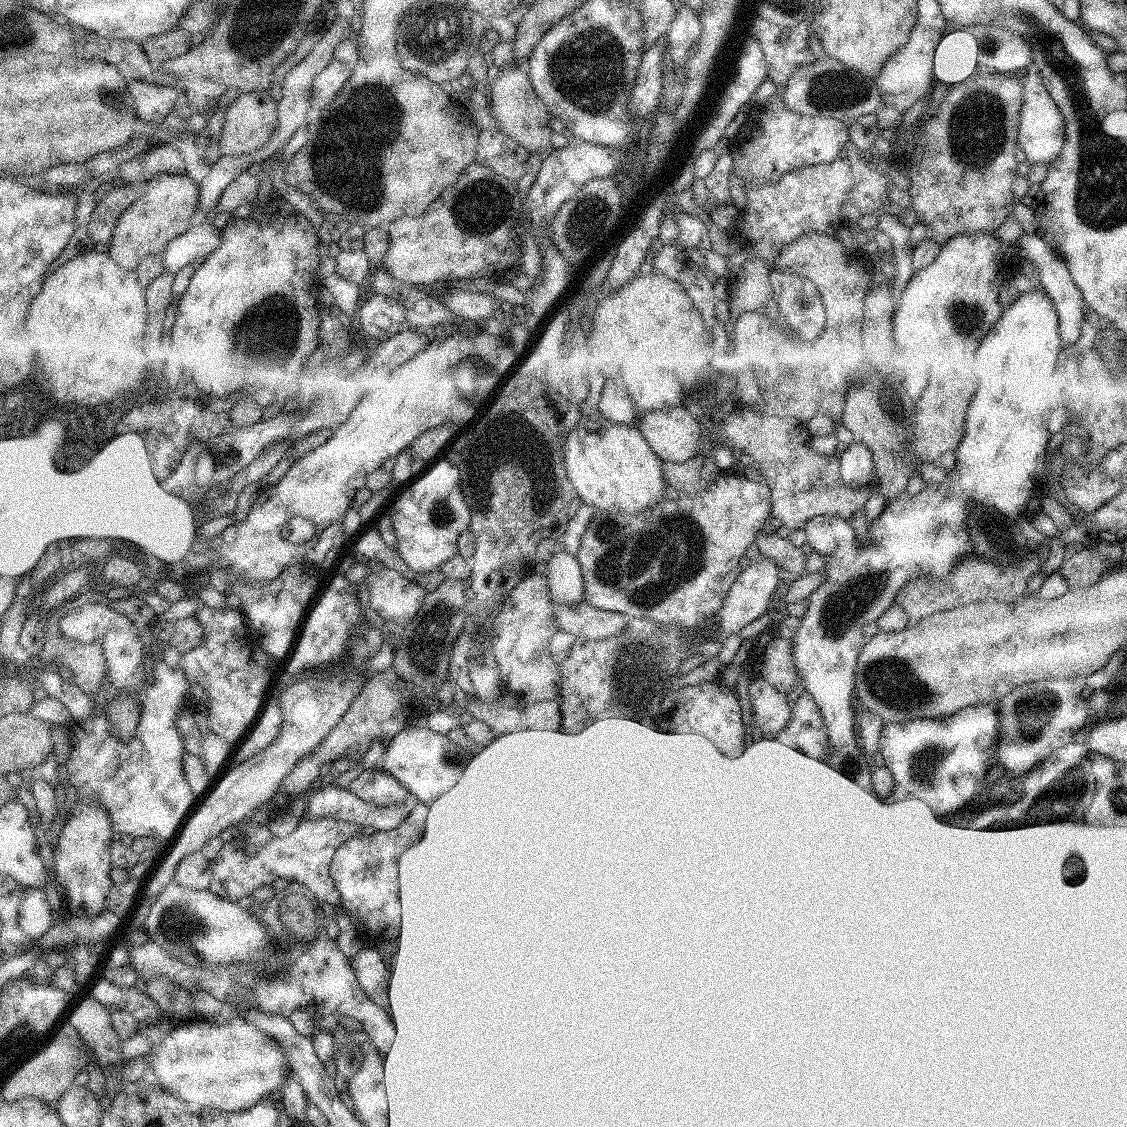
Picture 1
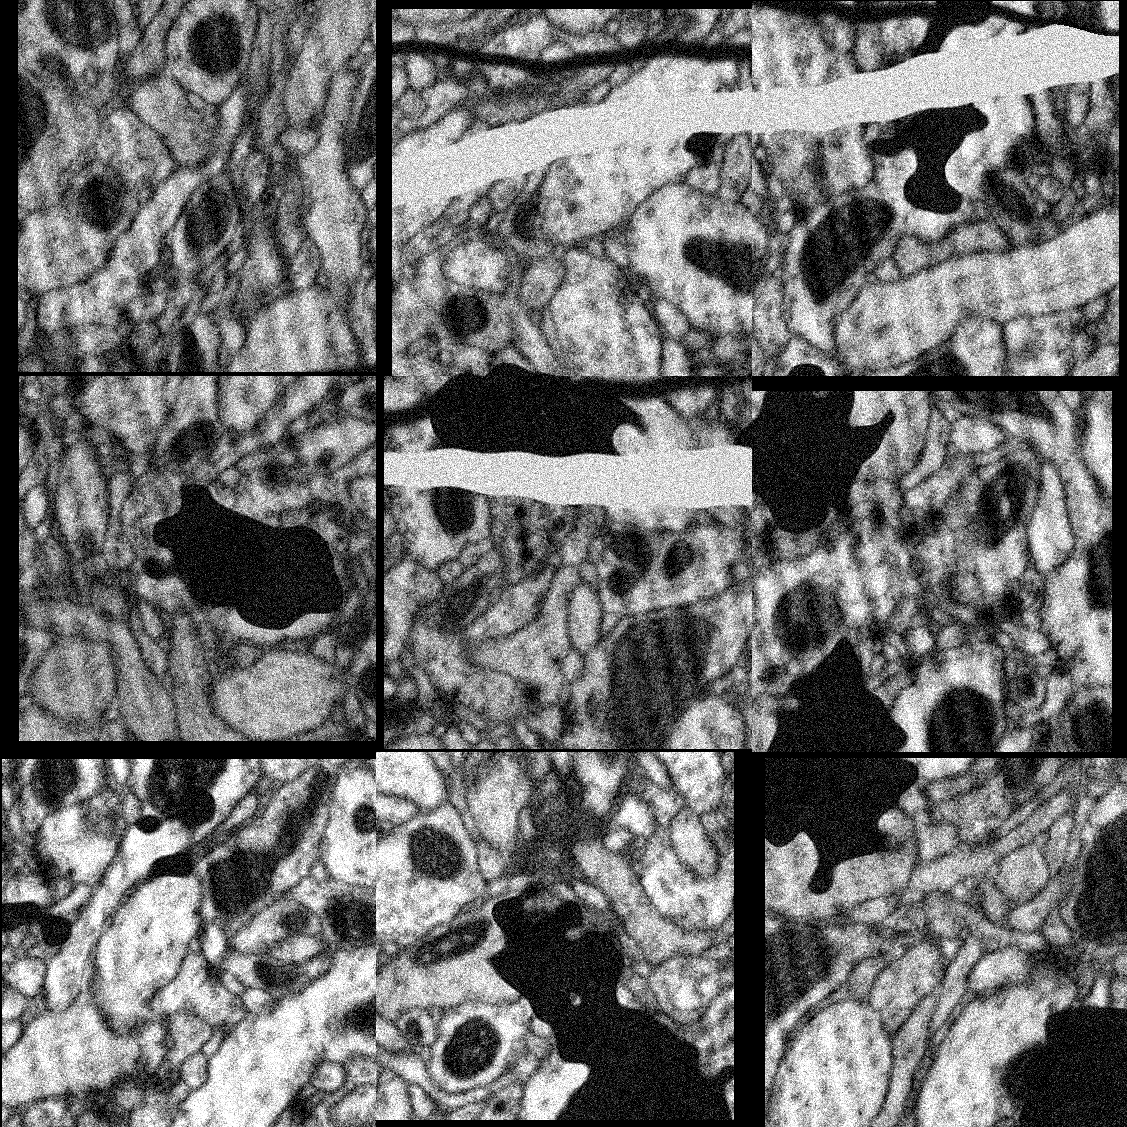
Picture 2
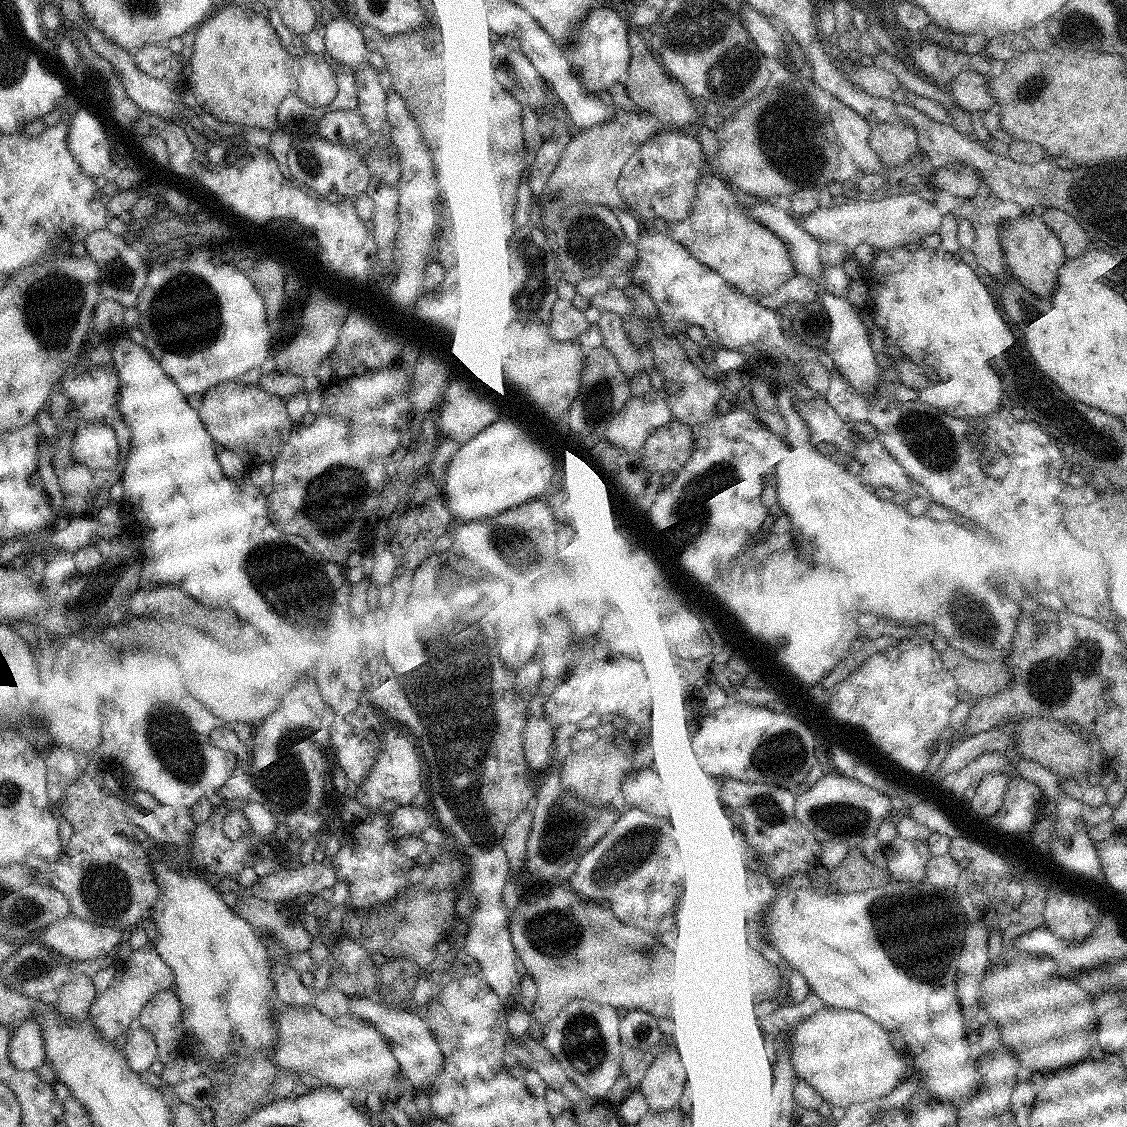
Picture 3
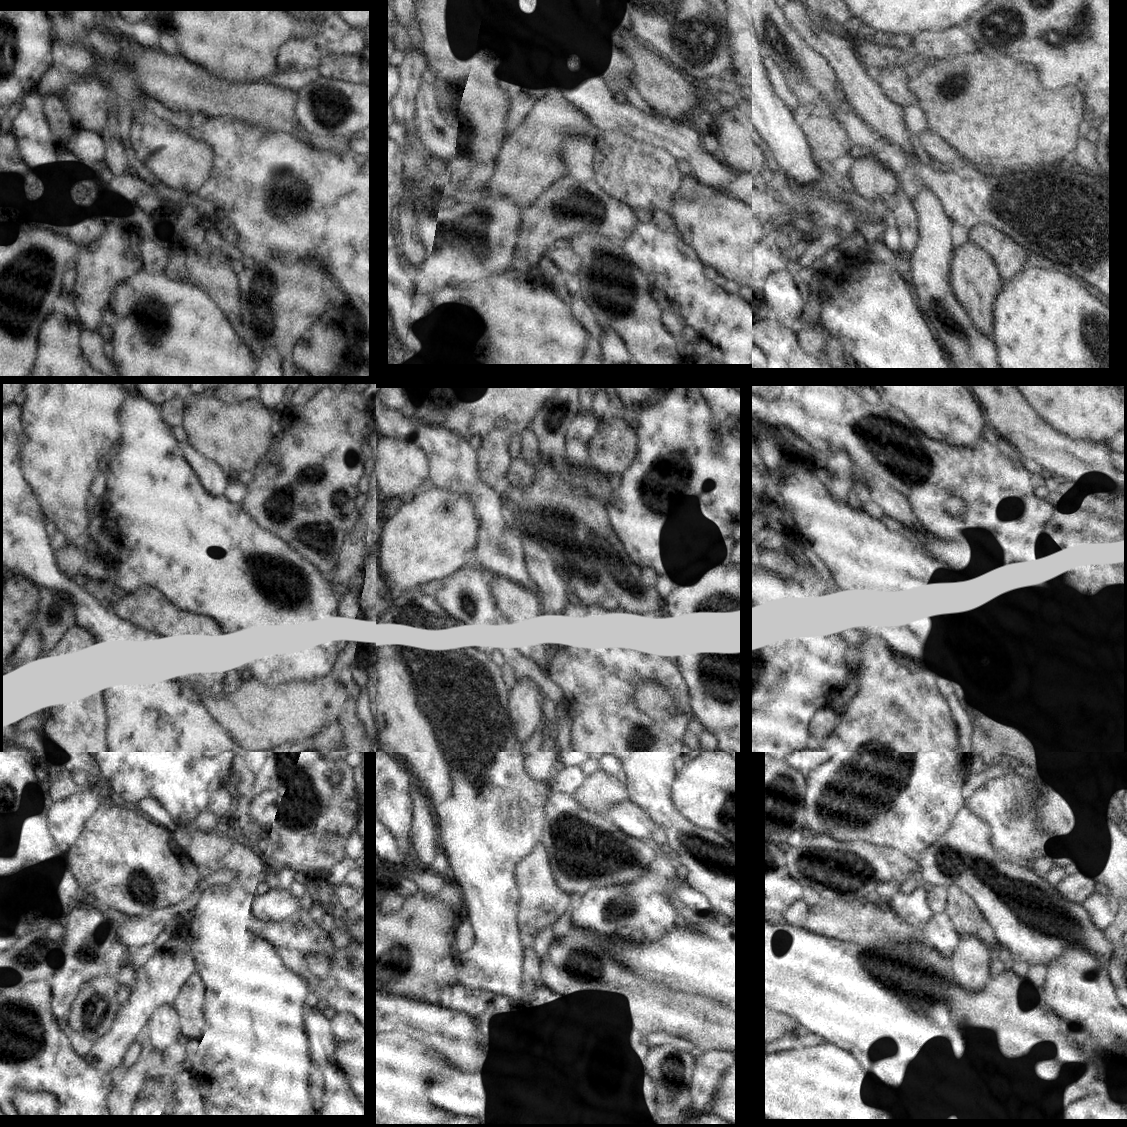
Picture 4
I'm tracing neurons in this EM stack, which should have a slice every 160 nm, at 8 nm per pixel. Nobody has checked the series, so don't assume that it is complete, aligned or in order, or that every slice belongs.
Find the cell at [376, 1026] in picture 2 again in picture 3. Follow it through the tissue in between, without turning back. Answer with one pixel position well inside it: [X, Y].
[633, 1065]

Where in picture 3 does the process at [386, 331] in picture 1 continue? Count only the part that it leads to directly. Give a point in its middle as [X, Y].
[802, 290]

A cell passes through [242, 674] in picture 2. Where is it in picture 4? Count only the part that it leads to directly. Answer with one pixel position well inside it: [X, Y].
[823, 1091]

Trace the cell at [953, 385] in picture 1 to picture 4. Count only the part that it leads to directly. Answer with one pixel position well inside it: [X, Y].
[236, 437]

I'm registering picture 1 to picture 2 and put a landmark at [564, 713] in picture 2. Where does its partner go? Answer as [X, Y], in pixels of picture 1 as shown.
[554, 706]

